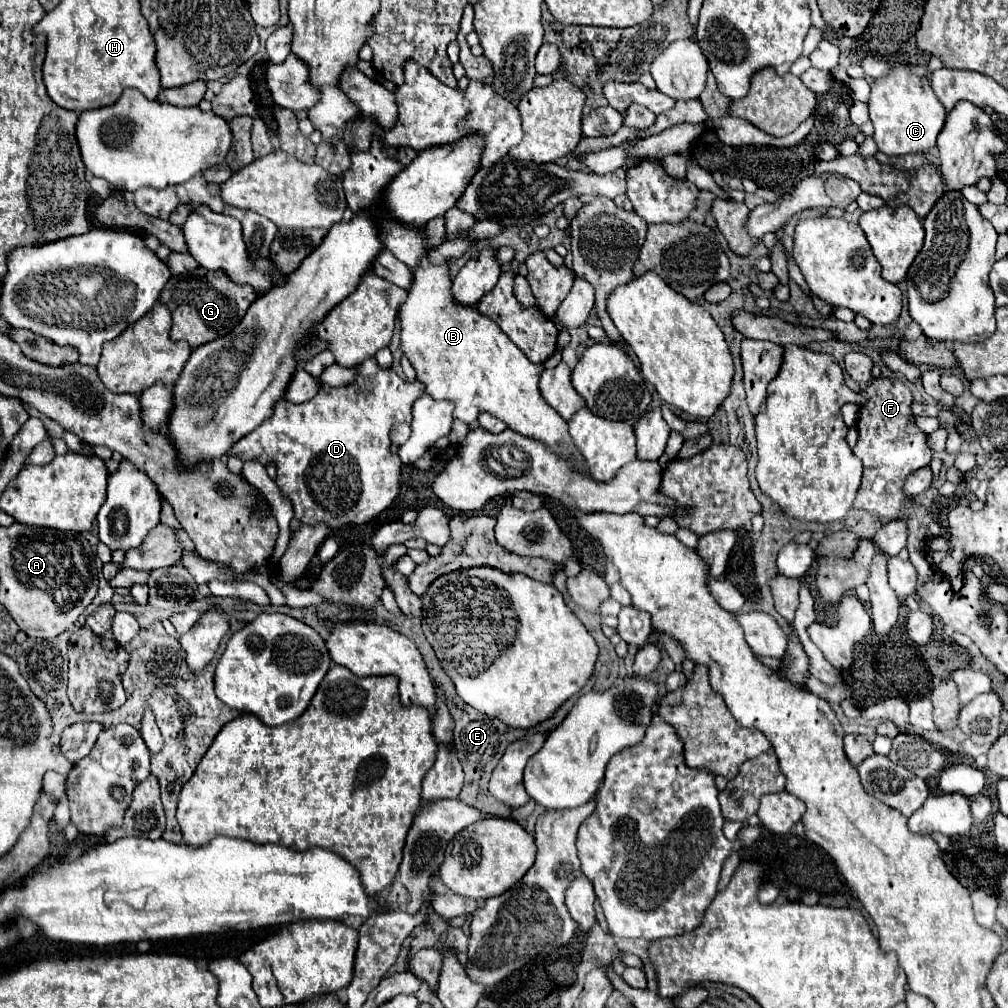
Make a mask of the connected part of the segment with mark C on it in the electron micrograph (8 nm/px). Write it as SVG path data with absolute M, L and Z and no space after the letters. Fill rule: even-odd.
M905 62L893 64L883 78L877 78L871 84L871 94L867 104L869 104L871 122L875 126L873 138L879 150L889 156L901 156L909 152L927 154L935 146L947 116L943 104L939 102L939 98L931 88L929 78L919 78L907 68Z

